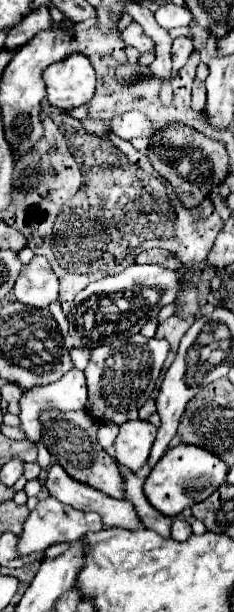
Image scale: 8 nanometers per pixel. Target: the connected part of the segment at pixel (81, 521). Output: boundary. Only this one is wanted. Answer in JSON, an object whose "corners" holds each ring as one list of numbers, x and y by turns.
{"corners":[[49,496,47,500,41,500,37,504,37,508,29,514,25,528,23,528,23,534,19,536,17,550,21,554,31,554,31,552,37,552,37,550,45,550,45,548,49,548,51,544,57,544,57,542,75,542,75,540,83,538,87,532,97,532,101,528,103,528,101,516,97,516,95,512,75,510,73,506,61,504,59,500]]}

